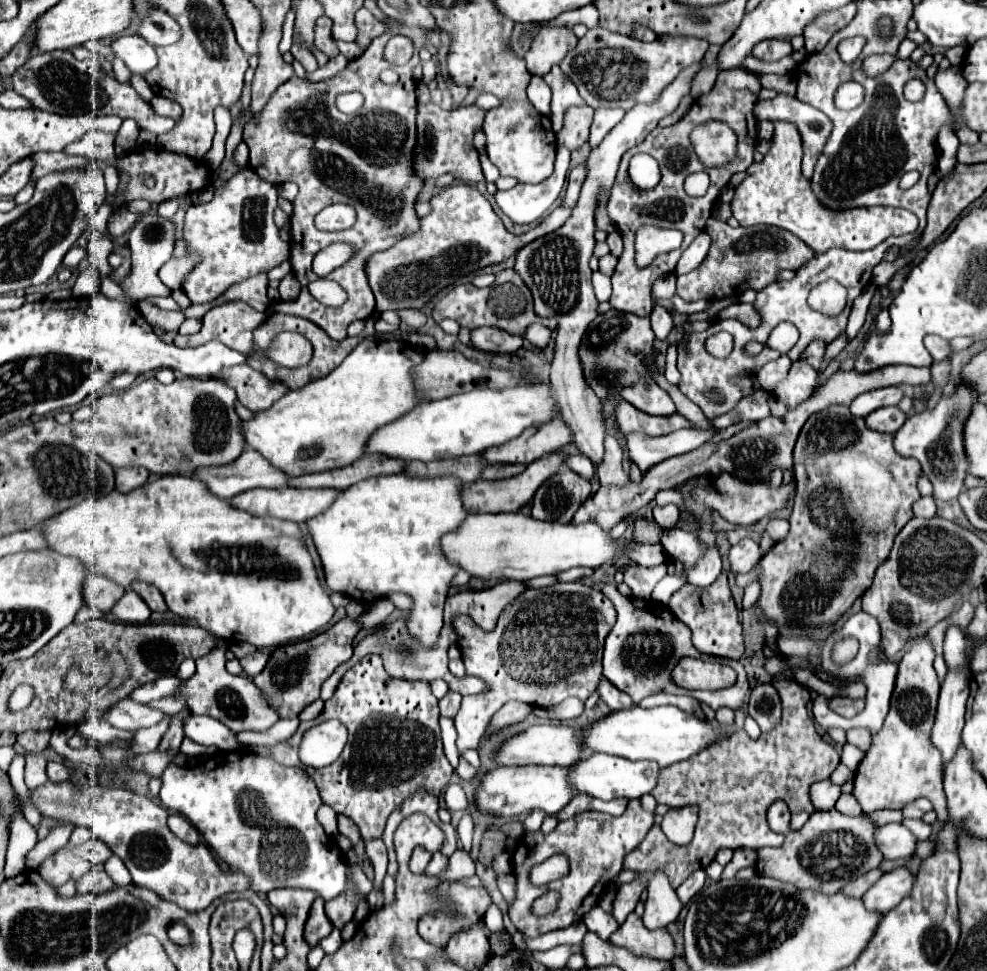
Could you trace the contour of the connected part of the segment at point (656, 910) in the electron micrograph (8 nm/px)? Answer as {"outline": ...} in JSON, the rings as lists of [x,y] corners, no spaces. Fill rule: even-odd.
{"outline":[[[660,871],[654,873],[648,885],[648,901],[642,921],[646,929],[662,929],[674,923],[682,911],[682,903],[676,897],[676,891],[670,887],[668,877]]]}

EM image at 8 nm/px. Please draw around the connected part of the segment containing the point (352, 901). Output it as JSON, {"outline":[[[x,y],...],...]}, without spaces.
{"outline":[[[342,893],[342,897],[326,901],[326,915],[336,929],[342,931],[342,927],[352,921],[354,911],[356,911],[356,903],[358,901],[352,893]]]}

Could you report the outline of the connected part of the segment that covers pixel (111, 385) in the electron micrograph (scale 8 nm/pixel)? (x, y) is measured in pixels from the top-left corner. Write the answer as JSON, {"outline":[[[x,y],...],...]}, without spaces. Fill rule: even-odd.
{"outline":[[[118,375],[118,377],[108,381],[108,389],[118,389],[118,391],[120,389],[128,389],[134,383],[134,379],[136,377],[130,377],[130,375]]]}

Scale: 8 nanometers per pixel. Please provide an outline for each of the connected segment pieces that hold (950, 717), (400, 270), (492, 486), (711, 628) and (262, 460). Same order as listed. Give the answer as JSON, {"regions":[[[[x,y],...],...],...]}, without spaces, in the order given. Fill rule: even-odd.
{"regions":[[[[950,625],[944,637],[944,659],[948,665],[946,679],[942,681],[940,687],[940,701],[938,701],[938,713],[936,713],[936,723],[932,729],[932,743],[942,751],[942,759],[950,761],[950,755],[954,755],[954,749],[958,749],[960,733],[964,727],[964,711],[966,711],[966,699],[970,695],[970,669],[968,669],[968,655],[966,655],[966,631],[958,625]]],[[[452,183],[444,187],[438,195],[430,199],[434,211],[426,217],[420,219],[420,231],[414,233],[414,237],[406,237],[394,245],[394,249],[388,249],[386,253],[376,253],[374,259],[370,259],[370,265],[366,265],[370,287],[376,297],[376,309],[386,311],[386,309],[420,309],[424,303],[428,303],[440,289],[452,285],[452,279],[460,275],[468,275],[470,271],[478,271],[478,267],[486,267],[492,263],[502,263],[506,257],[510,257],[516,249],[522,245],[530,243],[532,239],[538,239],[546,233],[552,233],[554,229],[560,229],[568,217],[572,215],[572,207],[556,207],[542,223],[538,223],[534,229],[528,233],[516,237],[506,231],[502,219],[494,213],[492,205],[484,195],[468,183]]],[[[550,453],[546,457],[536,459],[534,463],[530,463],[522,473],[508,477],[508,479],[500,479],[500,481],[476,481],[474,485],[466,485],[464,489],[464,501],[468,505],[468,509],[472,513],[516,513],[520,507],[524,507],[534,493],[538,491],[538,487],[548,481],[552,475],[556,475],[560,471],[560,467],[564,465],[564,461],[568,459],[568,455],[564,453]]],[[[724,573],[718,577],[718,581],[714,581],[714,585],[710,585],[710,589],[696,589],[692,585],[684,585],[670,597],[668,607],[680,621],[690,627],[692,643],[700,653],[728,659],[740,659],[744,655],[742,625],[738,621],[738,609]]],[[[246,447],[242,455],[230,465],[198,469],[196,477],[206,481],[212,493],[226,499],[232,499],[238,493],[244,493],[256,487],[282,489],[290,479],[284,471],[274,467],[270,461],[266,461],[266,457],[262,457],[252,447]]]]}

